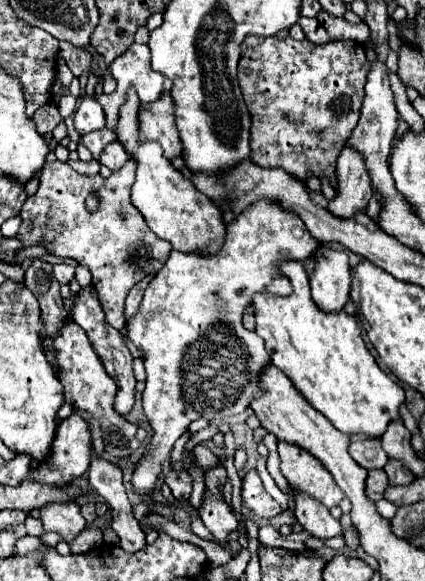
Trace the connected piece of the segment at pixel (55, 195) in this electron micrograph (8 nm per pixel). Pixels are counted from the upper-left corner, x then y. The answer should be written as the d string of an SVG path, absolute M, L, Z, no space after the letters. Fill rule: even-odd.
M58 160L54 164L44 164L38 192L22 206L22 224L16 234L24 246L44 244L50 254L70 256L86 266L92 274L92 286L98 292L106 322L120 332L126 326L124 300L128 292L146 276L162 270L172 252L170 242L154 236L144 216L130 200L134 172L134 160L128 160L120 170L112 172L110 178L102 178L100 174L78 174L68 164ZM90 194L98 198L98 210L94 212L86 208L86 198Z

